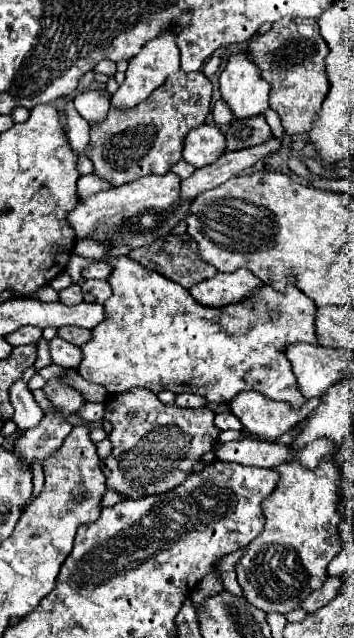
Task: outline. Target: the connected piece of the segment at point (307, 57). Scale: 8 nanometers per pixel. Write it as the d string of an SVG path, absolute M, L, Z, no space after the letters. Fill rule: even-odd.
M284 18L272 28L250 40L248 56L256 62L262 72L262 78L270 82L270 108L274 108L282 120L282 126L288 136L304 134L310 130L310 124L316 118L326 94L328 94L328 78L324 58L328 54L328 44L318 32L316 20L300 20L300 18ZM306 24L306 36L302 34Z

